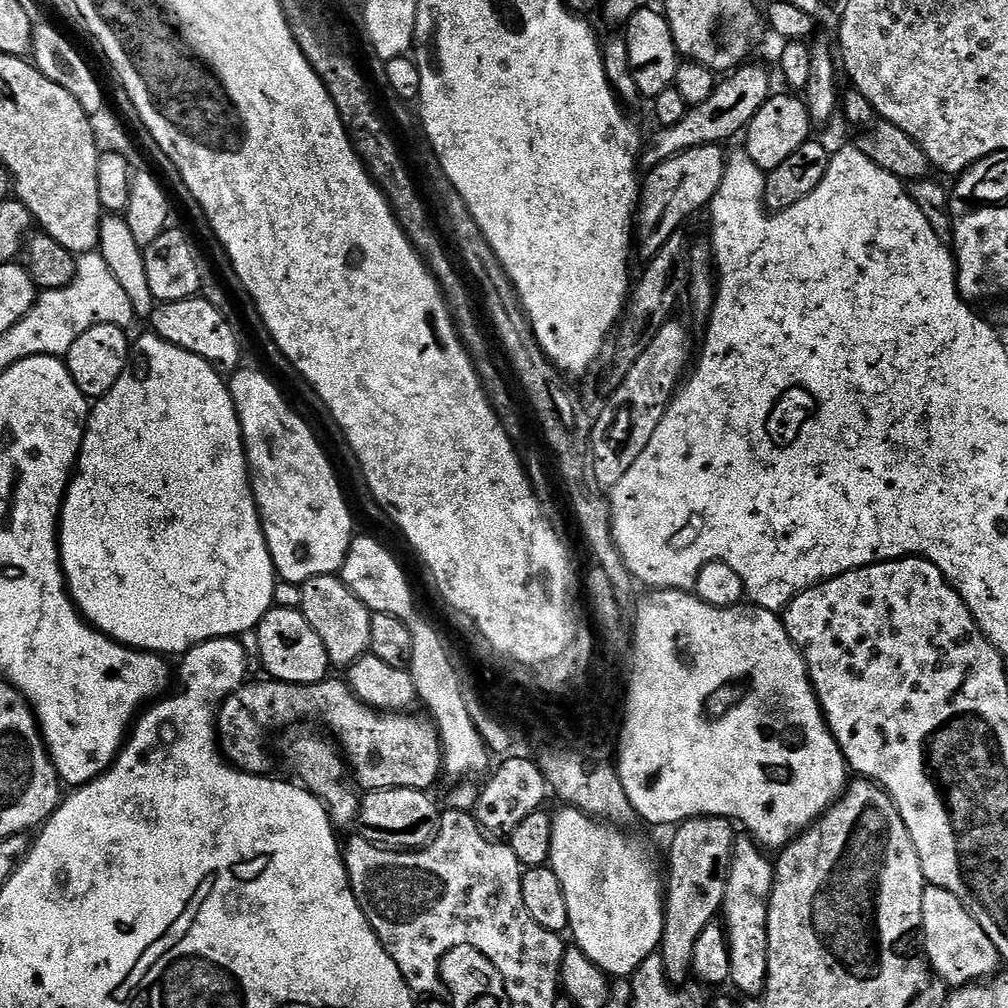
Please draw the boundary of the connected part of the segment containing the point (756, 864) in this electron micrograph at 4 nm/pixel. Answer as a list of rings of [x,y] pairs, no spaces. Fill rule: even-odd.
[[[751,838],[737,839],[732,845],[732,865],[728,871],[726,894],[722,909],[722,923],[728,934],[728,949],[730,950],[730,984],[738,991],[748,996],[759,997],[764,990],[766,974],[768,973],[768,899],[772,893],[772,878],[774,864],[767,860],[765,849]]]

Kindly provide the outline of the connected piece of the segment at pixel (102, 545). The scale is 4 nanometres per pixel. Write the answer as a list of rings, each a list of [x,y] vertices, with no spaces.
[[[147,334],[148,336],[135,337],[134,343],[130,348],[130,359],[124,372],[114,382],[112,389],[99,397],[95,401],[88,417],[88,423],[84,426],[84,440],[80,444],[80,455],[74,465],[74,475],[69,479],[68,490],[64,493],[64,503],[60,506],[60,518],[58,521],[58,543],[60,546],[60,566],[64,569],[64,583],[68,589],[68,594],[72,598],[72,603],[80,611],[80,615],[103,636],[109,636],[111,640],[116,640],[120,644],[125,644],[127,648],[139,648],[141,652],[155,652],[163,654],[165,657],[172,658],[172,655],[183,654],[195,646],[207,640],[216,640],[220,636],[231,636],[238,638],[244,632],[255,629],[263,616],[274,607],[275,586],[278,581],[276,567],[272,565],[272,555],[268,549],[268,543],[264,537],[264,528],[260,525],[260,511],[256,508],[256,499],[252,493],[252,482],[248,475],[248,456],[244,453],[244,435],[240,429],[240,419],[236,413],[236,407],[232,401],[232,395],[228,392],[225,377],[221,375],[212,365],[206,363],[198,354],[190,354],[170,342],[166,342],[161,336]]]

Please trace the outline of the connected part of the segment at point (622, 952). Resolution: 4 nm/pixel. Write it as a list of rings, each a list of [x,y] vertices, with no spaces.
[[[567,806],[561,807],[560,813],[555,813],[552,816],[552,837],[550,838],[550,866],[554,870],[554,874],[558,874],[558,882],[562,882],[562,894],[566,894],[566,914],[568,915],[568,932],[570,936],[573,936],[575,947],[580,948],[586,954],[586,958],[588,960],[593,960],[601,970],[604,971],[609,977],[615,978],[615,976],[624,976],[624,978],[631,977],[633,972],[638,970],[638,966],[642,966],[642,962],[646,962],[646,958],[650,958],[651,956],[657,955],[658,949],[660,947],[660,939],[662,938],[662,930],[664,929],[664,894],[666,891],[665,881],[662,879],[662,872],[656,869],[656,864],[654,861],[648,857],[648,852],[643,848],[640,844],[635,844],[634,841],[631,840],[630,837],[627,836],[627,831],[621,830],[619,827],[613,826],[608,822],[601,822],[597,817],[587,816],[586,813],[578,811],[576,808],[570,808]]]

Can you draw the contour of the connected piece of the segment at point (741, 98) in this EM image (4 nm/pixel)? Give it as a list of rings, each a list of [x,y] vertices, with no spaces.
[[[745,63],[735,69],[727,78],[721,79],[716,85],[714,94],[710,94],[710,98],[706,98],[706,102],[689,107],[685,117],[677,125],[661,127],[658,131],[660,133],[653,138],[652,145],[649,148],[647,145],[643,149],[643,167],[651,170],[663,160],[668,160],[680,152],[697,148],[703,144],[723,145],[724,140],[730,139],[731,136],[738,135],[737,137],[739,137],[747,129],[754,114],[758,114],[758,110],[762,110],[762,106],[768,101],[768,97],[773,91],[772,84],[768,81],[767,70],[752,63]]]

